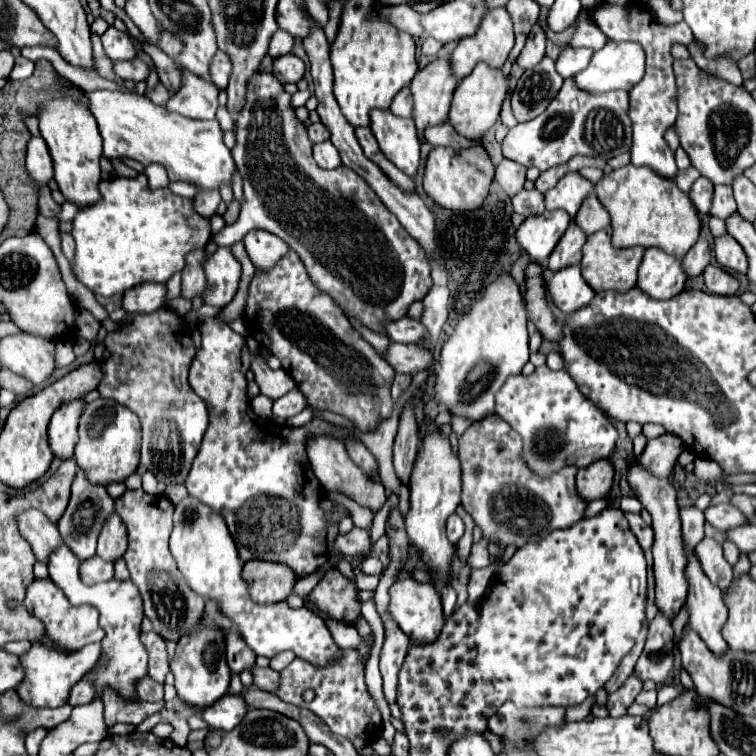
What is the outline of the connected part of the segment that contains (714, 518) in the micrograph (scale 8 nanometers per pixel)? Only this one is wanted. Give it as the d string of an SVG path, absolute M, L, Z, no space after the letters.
M732 504L708 506L708 508L704 510L704 516L706 516L706 522L710 522L714 528L718 528L718 530L722 530L722 532L746 524L746 522L744 522L744 514L738 512L738 508L734 508Z

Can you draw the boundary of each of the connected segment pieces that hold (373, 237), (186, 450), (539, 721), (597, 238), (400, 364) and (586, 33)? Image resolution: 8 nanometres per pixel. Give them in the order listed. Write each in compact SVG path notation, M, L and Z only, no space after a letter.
M254 74L248 82L248 98L244 110L236 118L236 146L232 158L238 166L238 172L244 178L244 204L242 214L234 224L224 226L212 240L218 246L232 246L242 242L246 232L268 230L282 238L302 260L312 278L312 282L328 292L344 312L356 316L372 328L382 332L382 320L398 320L406 316L406 308L422 300L430 290L430 264L426 252L420 244L404 232L404 226L396 220L392 212L378 200L372 188L350 168L322 170L312 158L312 142L308 140L306 128L294 116L290 104L290 94L284 92L284 86L272 74Z
M160 308L152 314L136 314L132 324L120 332L106 336L106 346L112 356L102 364L104 378L98 386L102 398L114 398L122 406L138 414L142 422L142 464L164 484L184 484L188 468L202 444L204 432L208 428L208 408L200 396L188 384L190 362L196 354L194 342L190 338L190 326L184 318L176 316L170 308Z
M506 702L494 716L488 718L488 728L502 736L510 736L510 740L516 742L524 742L528 736L532 734L540 734L542 730L546 730L548 726L554 724L562 724L564 722L564 708L556 708L556 706L546 706L546 708L516 708L512 702Z
M602 228L600 232L594 232L588 236L586 244L584 244L584 256L582 256L582 276L588 284L592 284L592 288L596 292L600 290L618 290L618 292L628 292L630 288L636 286L638 280L638 266L642 262L642 254L644 248L642 246L634 246L634 248L614 248L610 244L610 232L612 228Z
M390 342L388 348L382 352L382 358L394 368L394 372L420 372L428 370L432 364L432 354L424 348L418 348L416 344L398 344Z
M582 10L578 30L572 38L572 46L574 48L590 48L590 50L596 52L596 50L604 48L606 42L608 42L608 38L604 38L604 34L592 24L590 14L586 14L586 10Z

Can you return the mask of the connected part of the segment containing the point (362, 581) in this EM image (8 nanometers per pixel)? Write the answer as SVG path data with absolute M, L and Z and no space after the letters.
M356 560L352 566L356 566L354 568L354 574L356 574L356 586L358 588L368 588L370 592L376 592L376 584L380 582L380 576L366 576L366 574L362 574L360 570L358 570L358 564L360 564L360 560Z

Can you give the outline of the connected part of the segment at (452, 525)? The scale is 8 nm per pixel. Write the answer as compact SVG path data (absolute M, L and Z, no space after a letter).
M456 512L448 518L446 528L448 528L448 538L450 538L452 544L456 544L462 538L462 534L464 534L464 522L462 522L462 518Z

